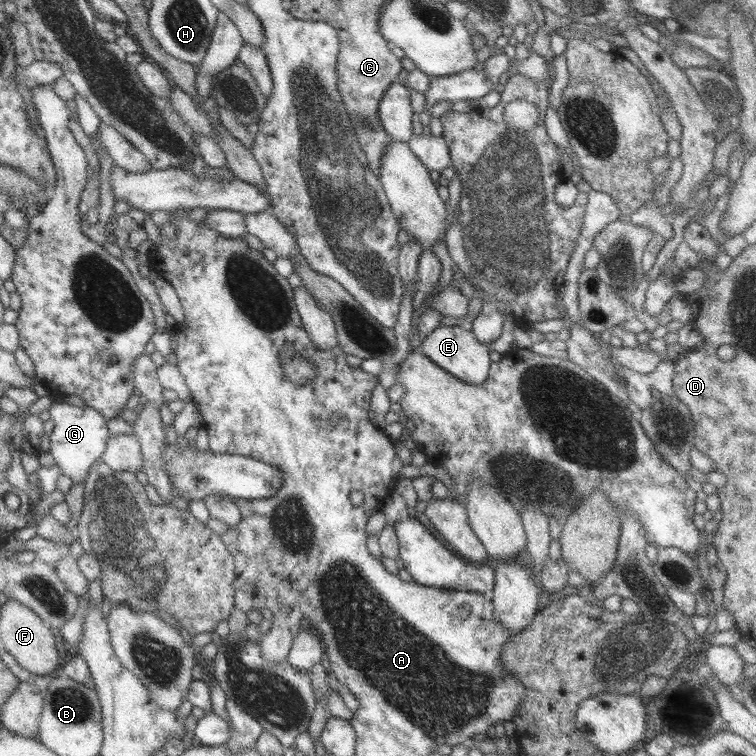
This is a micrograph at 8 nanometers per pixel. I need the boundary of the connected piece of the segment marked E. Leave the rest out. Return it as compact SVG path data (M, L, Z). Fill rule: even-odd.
M509 313L503 322L501 335L489 347L477 342L469 331L462 330L460 327L438 326L438 328L435 328L423 338L418 347L418 352L422 353L430 362L433 362L441 370L445 370L446 374L453 376L456 380L470 386L480 386L485 381L491 364L489 353L493 350L493 352L503 355L510 351L512 346L510 343L514 340L511 335L512 324L516 325L516 328L521 327L516 322L516 318L513 318Z

